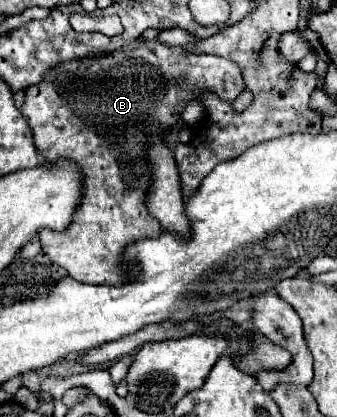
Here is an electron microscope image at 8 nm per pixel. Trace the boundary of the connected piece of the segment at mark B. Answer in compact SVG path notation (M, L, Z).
M140 42L128 44L122 50L116 50L98 58L84 58L62 68L54 68L42 84L26 88L26 102L22 114L28 118L28 124L34 132L36 148L42 152L46 162L56 158L72 158L84 172L84 198L74 214L74 220L66 232L42 230L40 242L44 254L64 268L70 278L86 284L104 284L104 286L122 286L138 278L138 266L124 260L124 252L138 240L158 238L162 234L160 224L146 212L144 192L148 188L148 174L144 170L144 144L150 132L162 134L166 128L178 122L178 116L186 100L196 98L200 92L212 90L226 100L234 100L244 90L244 80L240 68L218 56L210 54L186 54L182 46L162 46L158 42Z

